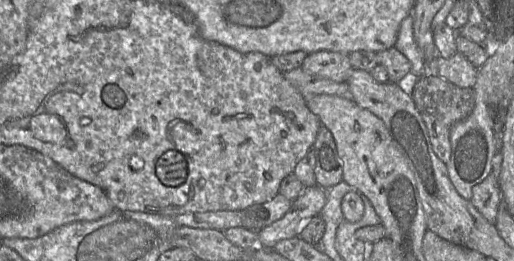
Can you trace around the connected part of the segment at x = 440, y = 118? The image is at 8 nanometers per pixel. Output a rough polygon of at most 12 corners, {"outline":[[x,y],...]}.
{"outline":[[434,72],[409,81],[433,150],[447,164],[450,129],[473,111],[475,90]]}

